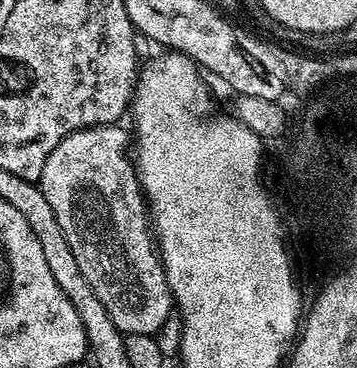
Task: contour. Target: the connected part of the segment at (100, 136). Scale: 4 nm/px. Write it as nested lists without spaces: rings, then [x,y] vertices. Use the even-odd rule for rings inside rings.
[[[119,123],[113,125],[95,125],[91,129],[78,129],[76,133],[70,133],[65,139],[61,139],[57,143],[57,147],[53,147],[49,159],[45,159],[45,167],[41,171],[37,184],[43,190],[45,199],[49,201],[49,205],[53,209],[53,215],[56,216],[57,223],[60,224],[61,231],[64,232],[65,239],[68,240],[69,248],[73,251],[73,256],[77,261],[77,267],[80,268],[81,275],[88,281],[89,287],[96,293],[101,303],[105,305],[105,310],[112,317],[112,321],[116,324],[116,327],[124,335],[128,333],[149,333],[155,335],[160,332],[158,329],[166,323],[167,316],[173,313],[171,288],[167,282],[167,276],[163,270],[163,260],[159,258],[157,242],[153,236],[149,216],[149,202],[143,195],[143,187],[139,183],[136,166],[129,156],[129,145],[127,149],[127,133],[121,126],[122,124]]]

